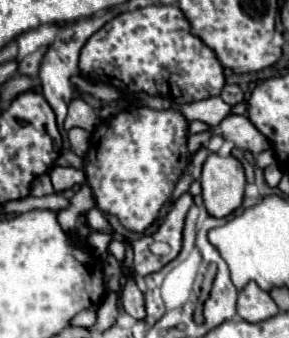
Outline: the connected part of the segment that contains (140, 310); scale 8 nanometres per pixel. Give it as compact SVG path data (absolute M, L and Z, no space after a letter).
M127 279L123 291L121 291L121 301L123 301L123 311L127 311L133 319L145 319L145 303L143 303L143 293L139 291L135 279Z

